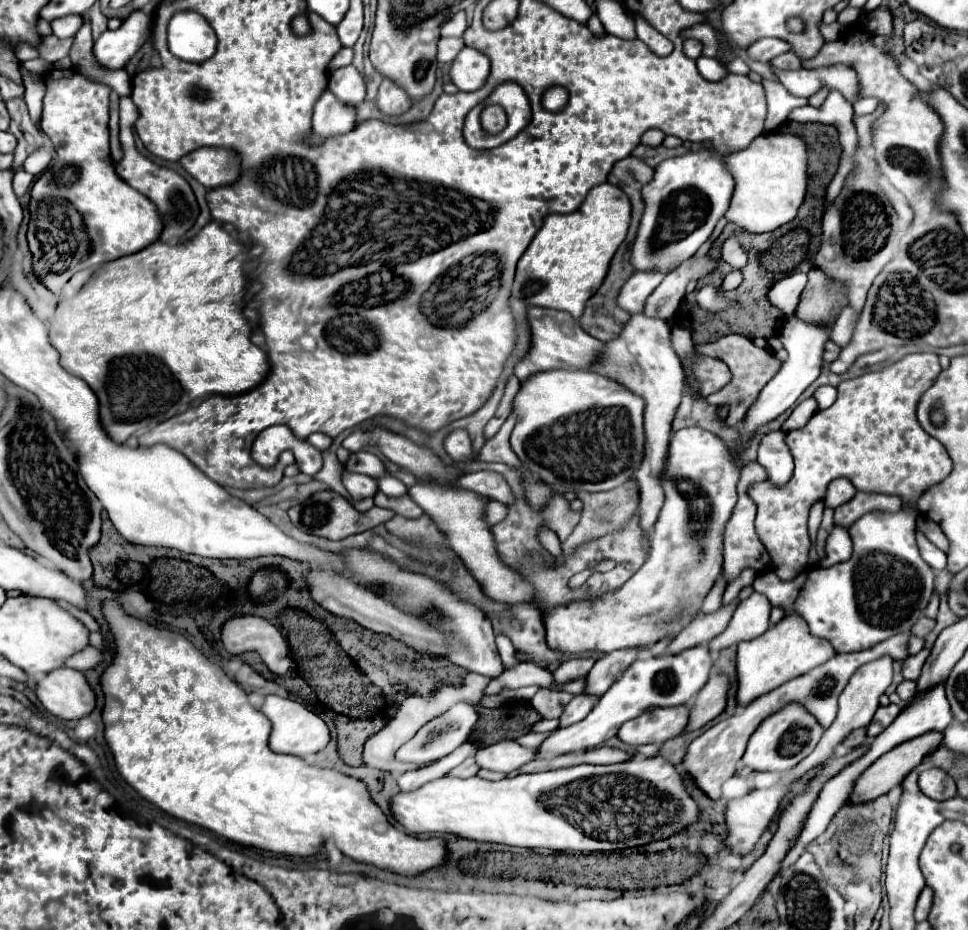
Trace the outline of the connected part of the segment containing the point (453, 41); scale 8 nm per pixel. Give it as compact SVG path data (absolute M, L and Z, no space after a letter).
M441 37L437 43L437 61L439 63L451 63L457 53L463 49L463 39L459 37Z

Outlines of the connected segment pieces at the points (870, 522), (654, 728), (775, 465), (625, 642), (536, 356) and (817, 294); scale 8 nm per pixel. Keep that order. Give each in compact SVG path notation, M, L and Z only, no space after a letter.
M901 507L901 511L871 511L857 519L849 527L849 535L853 541L853 555L851 559L837 563L829 569L813 567L809 575L801 573L793 581L781 581L775 573L765 573L753 581L753 589L767 595L771 605L783 605L785 613L799 613L809 623L813 635L827 639L837 653L851 653L861 651L877 645L879 641L893 637L895 633L909 631L915 621L923 615L935 583L933 569L921 559L917 543L915 543L915 519L917 511L911 507Z
M655 707L645 711L643 715L621 725L617 737L631 745L649 745L649 743L665 743L673 737L679 737L689 723L689 707Z
M773 431L763 437L759 445L759 457L757 463L765 467L767 481L773 487L783 487L793 473L793 457L783 441L783 431Z
M689 427L673 433L667 449L667 465L661 471L664 505L650 533L651 551L647 561L619 591L547 611L547 645L567 653L609 653L615 649L653 645L667 635L677 635L699 613L705 595L723 569L723 525L731 517L737 501L735 485L739 481L739 471L741 461L733 461L727 455L727 445L711 431Z
M529 307L527 309L529 329L531 329L531 345L527 355L515 363L515 375L519 381L525 381L529 375L537 371L549 369L587 369L597 359L603 343L591 335L587 335L577 321L563 311L543 309L543 307Z
M811 269L807 277L809 281L801 293L795 317L805 323L823 323L823 327L829 327L839 317L839 283L819 269Z

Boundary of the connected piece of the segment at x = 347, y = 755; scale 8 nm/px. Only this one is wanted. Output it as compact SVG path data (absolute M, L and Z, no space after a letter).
M339 715L335 719L337 739L339 739L339 757L347 765L365 765L363 763L363 745L365 737L359 737L359 719L349 719Z

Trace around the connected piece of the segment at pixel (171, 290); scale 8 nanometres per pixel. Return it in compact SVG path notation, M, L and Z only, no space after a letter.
M211 221L191 241L175 243L175 245L155 241L155 243L151 243L151 247L145 247L139 253L103 263L99 269L95 269L93 277L83 285L83 291L79 291L71 299L63 299L63 301L57 303L55 315L49 321L49 325L51 325L49 327L49 341L61 355L61 359L59 359L61 367L67 373L83 379L95 391L95 395L99 399L101 425L103 425L103 429L105 429L105 433L109 435L111 441L125 443L133 433L137 433L141 429L153 429L155 425L159 425L159 423L175 417L177 413L185 411L185 407L197 397L245 393L245 391L253 389L255 383L263 381L263 377L267 375L267 369L269 369L267 355L265 355L263 349L259 349L257 345L251 343L251 339L249 339L251 327L249 327L249 321L245 319L245 315L241 313L241 309L243 309L241 299L243 299L245 287L247 287L247 279L245 279L245 273L243 273L243 263L247 259L247 251L249 251L249 247L245 247L243 243L237 243L221 225Z

